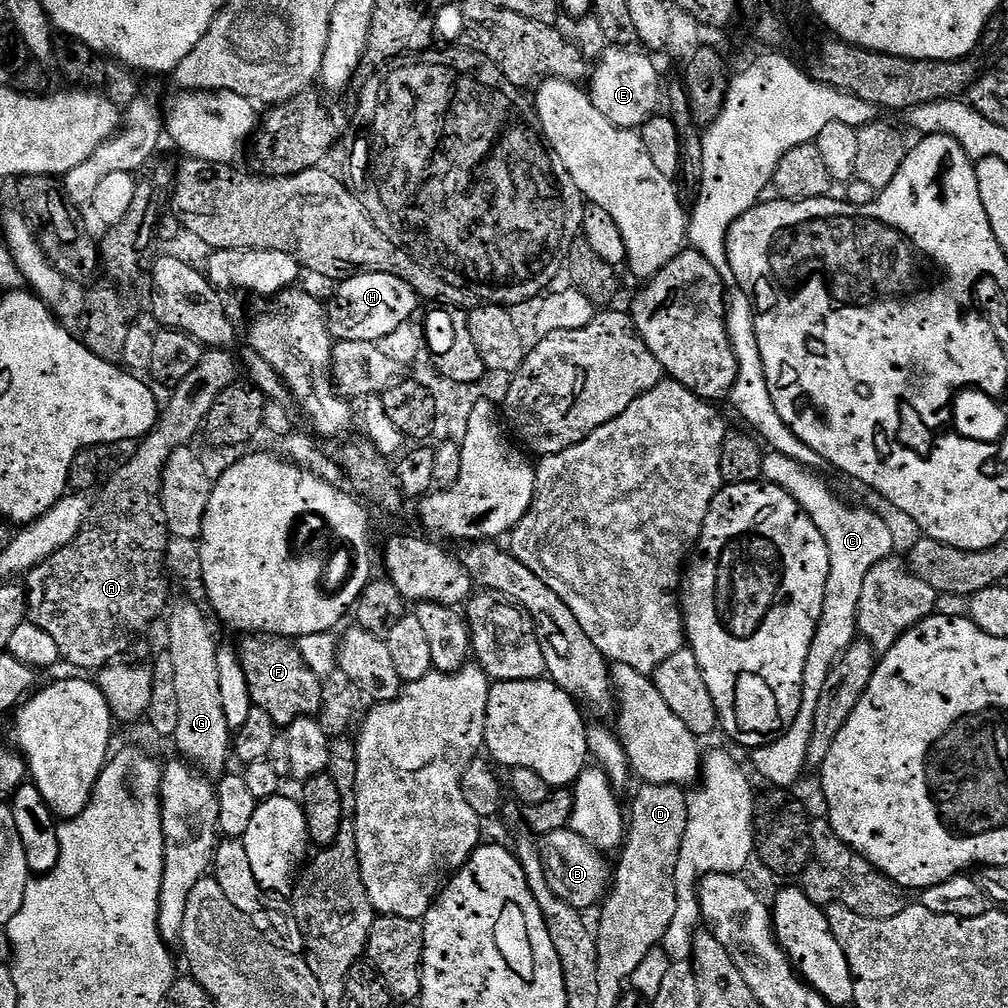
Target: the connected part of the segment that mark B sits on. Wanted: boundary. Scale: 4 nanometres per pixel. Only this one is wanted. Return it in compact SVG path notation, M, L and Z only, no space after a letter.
M571 827L546 834L539 841L539 846L550 888L554 890L554 894L558 894L558 898L562 898L562 902L587 910L592 907L595 909L605 899L610 886L609 857L605 853L598 851L590 842L586 842L586 838L572 831Z

